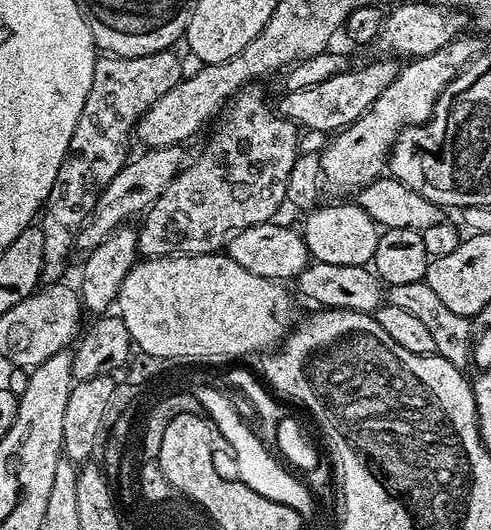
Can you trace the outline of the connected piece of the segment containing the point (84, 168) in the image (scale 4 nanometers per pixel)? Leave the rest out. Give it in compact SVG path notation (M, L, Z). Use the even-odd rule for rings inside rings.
M167 49L144 57L103 54L95 58L88 101L84 101L80 121L76 121L76 133L72 133L72 141L68 141L68 153L60 165L60 173L56 173L52 193L48 193L46 205L40 212L44 233L43 280L58 281L65 276L62 274L66 271L70 250L75 250L78 231L96 205L98 194L128 161L130 139L132 143L140 117L182 80L180 58L174 53Z

